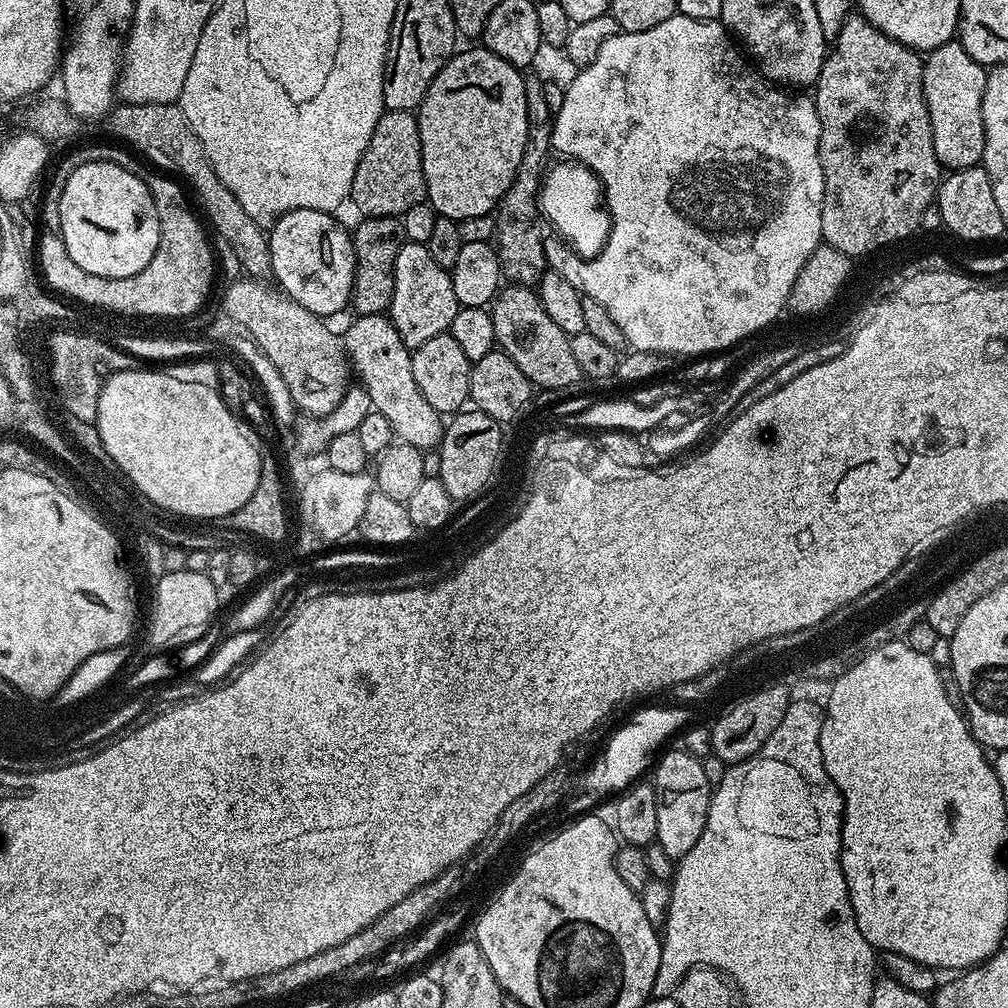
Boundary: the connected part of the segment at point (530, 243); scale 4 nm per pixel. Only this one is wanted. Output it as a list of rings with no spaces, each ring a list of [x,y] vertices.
[[[539,75],[535,80],[524,80],[524,85],[526,86],[526,110],[528,111],[528,141],[526,142],[526,150],[522,154],[522,162],[514,174],[514,182],[510,182],[506,194],[500,200],[498,207],[494,212],[496,217],[494,247],[500,256],[501,273],[503,273],[509,281],[515,282],[517,285],[532,286],[539,281],[541,274],[546,271],[546,261],[544,258],[544,250],[546,247],[546,241],[544,241],[545,225],[542,223],[538,197],[540,194],[542,177],[546,171],[544,159],[547,158],[548,152],[550,153],[550,149],[552,148],[552,121],[554,119],[554,114],[546,106],[544,85]]]

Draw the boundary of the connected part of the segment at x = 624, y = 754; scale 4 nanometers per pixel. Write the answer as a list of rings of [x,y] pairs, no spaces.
[[[650,706],[638,711],[626,724],[616,728],[612,734],[614,742],[600,766],[592,772],[586,792],[578,796],[575,808],[582,808],[590,802],[601,803],[604,798],[617,795],[631,787],[648,766],[651,765],[654,752],[677,731],[677,734],[690,723],[690,714],[682,708],[668,708],[666,706]]]

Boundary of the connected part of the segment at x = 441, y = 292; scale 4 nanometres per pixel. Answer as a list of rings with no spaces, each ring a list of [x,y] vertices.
[[[401,243],[398,258],[394,258],[394,294],[390,319],[405,346],[410,350],[417,348],[422,346],[422,342],[449,331],[454,314],[458,314],[460,307],[458,298],[454,298],[451,271],[438,266],[438,262],[430,258],[427,244]]]

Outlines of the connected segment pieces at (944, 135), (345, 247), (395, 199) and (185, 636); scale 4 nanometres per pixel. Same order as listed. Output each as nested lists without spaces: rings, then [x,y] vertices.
[[[954,38],[950,43],[938,46],[933,52],[927,53],[924,61],[924,73],[922,74],[922,86],[924,87],[924,97],[926,98],[926,110],[930,110],[930,128],[934,134],[934,154],[940,159],[940,163],[945,169],[975,168],[983,161],[984,123],[982,122],[982,98],[984,97],[987,81],[988,72],[986,71],[985,65],[974,62],[974,58],[970,58],[970,54],[966,54],[966,50],[960,45],[959,39]]]
[[[290,210],[277,216],[267,233],[272,276],[280,291],[321,318],[336,316],[349,307],[356,277],[349,229],[344,229],[336,218],[331,212]]]
[[[385,110],[378,118],[378,126],[374,126],[374,134],[370,134],[370,146],[366,146],[366,150],[362,154],[362,158],[358,162],[358,170],[354,170],[354,182],[352,183],[352,190],[350,193],[351,203],[356,203],[356,208],[365,217],[370,216],[394,216],[397,218],[403,217],[406,210],[410,210],[410,206],[418,206],[425,203],[428,198],[428,191],[426,190],[426,178],[422,174],[422,142],[418,134],[418,122],[412,112],[389,112]]]
[[[207,572],[164,573],[155,581],[156,589],[152,592],[152,621],[148,624],[147,639],[159,650],[174,648],[180,650],[202,638],[213,627],[212,619],[220,608],[221,589],[210,582]]]

